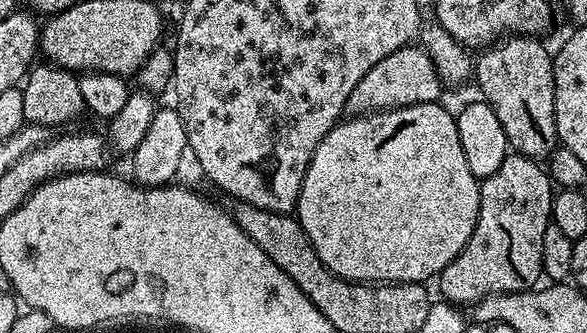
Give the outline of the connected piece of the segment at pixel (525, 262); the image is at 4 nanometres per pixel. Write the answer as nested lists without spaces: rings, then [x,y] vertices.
[[[508,154],[497,166],[497,174],[482,177],[477,226],[457,258],[439,273],[440,297],[456,306],[471,306],[486,296],[536,287],[543,276],[541,238],[552,223],[552,199],[553,181],[548,169],[530,156]]]

